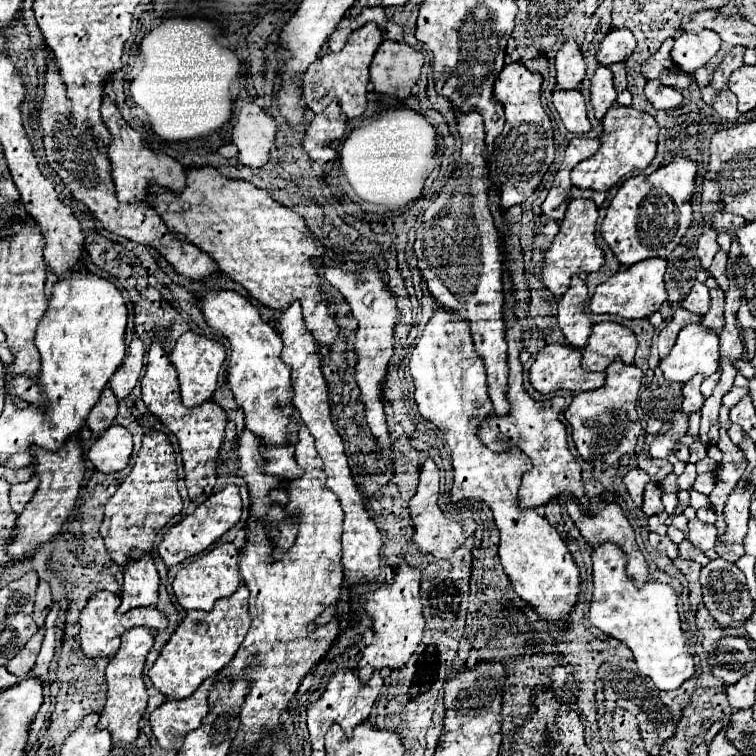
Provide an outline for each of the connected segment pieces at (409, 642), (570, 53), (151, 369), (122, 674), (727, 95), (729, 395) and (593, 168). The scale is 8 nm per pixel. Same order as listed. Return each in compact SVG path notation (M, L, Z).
M402 562L394 568L392 584L384 582L380 584L380 588L366 592L360 600L364 604L366 614L372 618L372 630L374 630L374 638L366 646L364 656L358 664L360 680L368 682L368 676L372 676L374 670L402 668L422 640L424 616L422 616L422 604L420 604L420 570Z
M566 40L556 52L556 88L578 90L586 76L586 62L580 46L574 40Z
M160 342L150 344L148 366L146 366L146 374L142 378L142 400L144 400L146 408L178 438L180 454L182 454L182 462L184 462L188 498L196 504L202 504L212 494L212 488L216 482L216 458L218 458L218 450L222 446L224 428L226 428L224 410L212 400L206 400L204 404L200 404L196 408L182 406L176 370L170 364L170 358L164 354Z
M130 628L122 634L122 646L106 666L108 702L102 710L98 728L108 730L112 734L114 746L124 746L124 744L130 744L138 738L138 732L140 732L138 722L144 716L146 702L148 702L146 686L142 680L142 668L144 668L144 660L146 660L146 654L150 652L152 644L154 644L154 636L148 628Z
M730 90L720 92L720 94L716 96L712 108L718 112L720 118L724 118L724 120L728 120L728 122L736 122L738 116L740 116L740 112L736 110L736 96L734 96Z
M732 386L732 390L728 390L728 392L726 392L726 396L724 396L722 404L724 404L724 406L728 406L728 408L732 408L734 404L738 404L738 400L740 400L740 398L744 398L744 396L748 396L748 394L750 394L750 390L748 390L748 388Z
M614 104L602 120L602 136L600 136L602 144L600 144L598 152L574 166L572 184L578 188L592 188L592 190L606 192L628 172L644 170L656 156L658 132L660 132L660 126L650 114L634 110L632 106Z

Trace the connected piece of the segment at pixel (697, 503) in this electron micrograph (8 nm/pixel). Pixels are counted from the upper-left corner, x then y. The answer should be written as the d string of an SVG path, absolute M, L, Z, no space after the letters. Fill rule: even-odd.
M690 490L690 506L692 506L694 510L698 510L698 508L712 508L708 496L704 496L704 494L696 492L696 490Z

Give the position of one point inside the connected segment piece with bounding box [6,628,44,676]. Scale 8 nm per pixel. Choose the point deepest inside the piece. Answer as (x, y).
(22, 663)

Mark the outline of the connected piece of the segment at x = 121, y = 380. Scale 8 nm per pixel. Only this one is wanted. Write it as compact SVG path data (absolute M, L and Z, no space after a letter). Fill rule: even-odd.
M134 336L130 346L128 346L128 354L122 362L122 366L116 370L116 374L110 378L110 388L116 394L116 398L126 398L132 388L136 386L142 366L144 366L144 342Z

